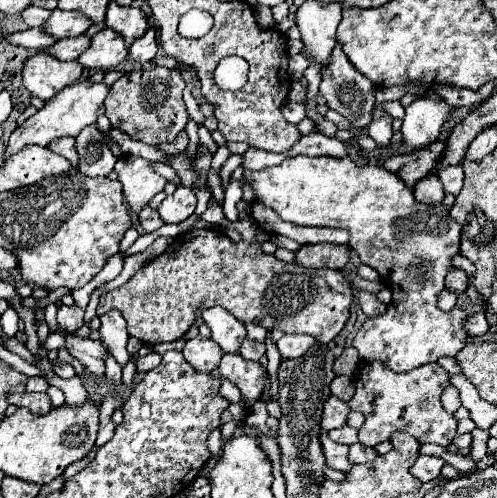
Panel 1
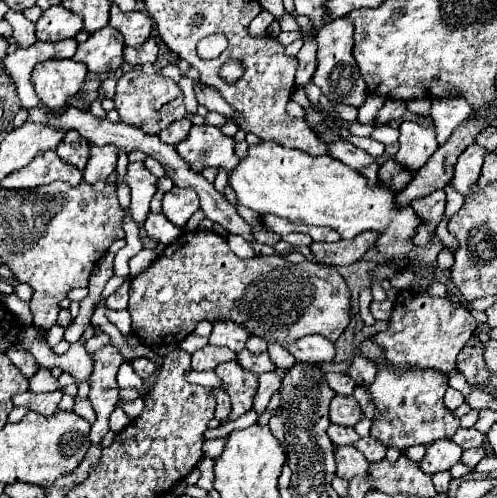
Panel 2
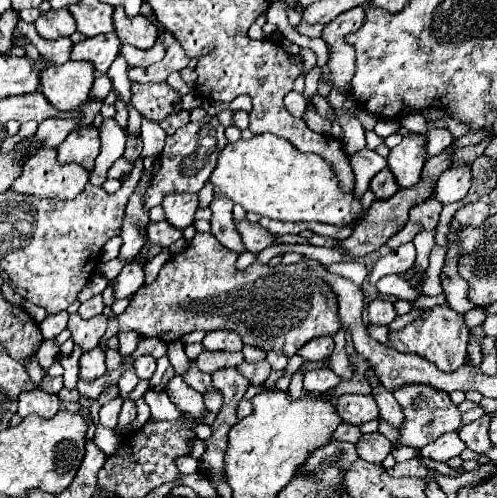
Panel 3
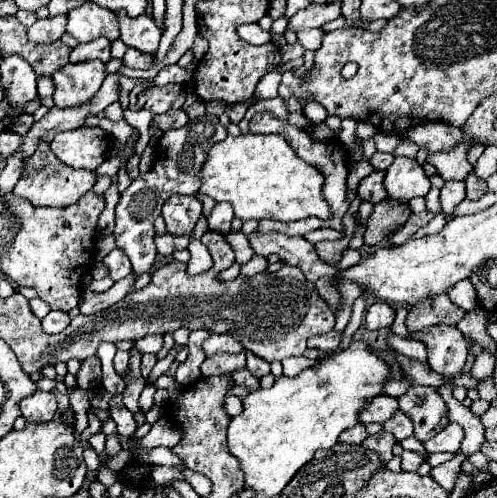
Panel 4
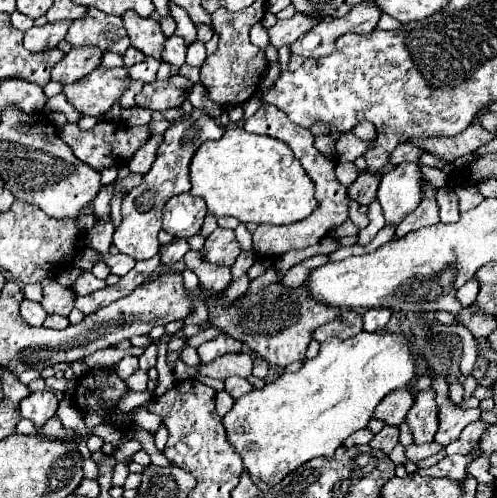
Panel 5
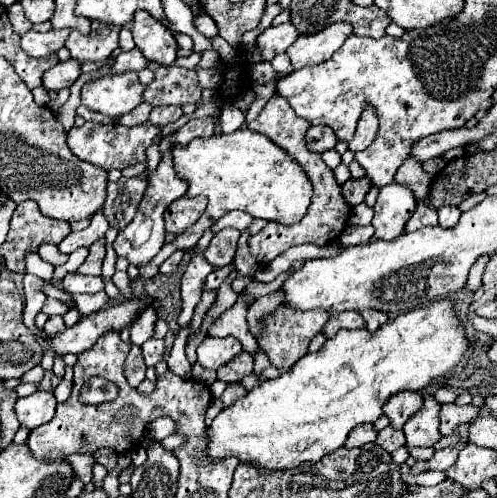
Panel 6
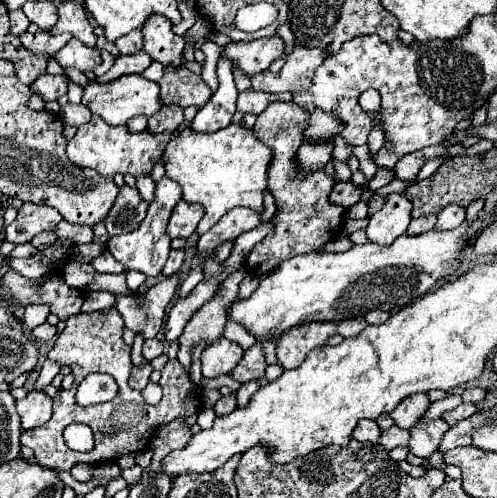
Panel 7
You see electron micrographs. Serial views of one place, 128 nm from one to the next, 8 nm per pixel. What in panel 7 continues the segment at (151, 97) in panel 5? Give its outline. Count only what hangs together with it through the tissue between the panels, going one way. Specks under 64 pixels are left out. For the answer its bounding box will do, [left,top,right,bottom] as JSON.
[158,66,212,108]

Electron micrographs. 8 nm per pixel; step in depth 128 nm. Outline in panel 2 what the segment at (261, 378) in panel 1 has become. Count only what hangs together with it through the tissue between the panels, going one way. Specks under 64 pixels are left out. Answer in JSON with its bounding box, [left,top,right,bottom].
[214,360,258,420]

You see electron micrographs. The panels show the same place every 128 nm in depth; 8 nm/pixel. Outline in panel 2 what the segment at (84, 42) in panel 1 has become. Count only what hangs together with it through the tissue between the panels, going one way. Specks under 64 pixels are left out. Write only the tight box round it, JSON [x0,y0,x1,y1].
[4,40,76,108]

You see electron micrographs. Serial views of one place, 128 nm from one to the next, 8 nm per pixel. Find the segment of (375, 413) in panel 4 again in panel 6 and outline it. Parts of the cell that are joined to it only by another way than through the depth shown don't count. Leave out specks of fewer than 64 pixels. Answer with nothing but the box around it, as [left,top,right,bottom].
[382,392,424,428]

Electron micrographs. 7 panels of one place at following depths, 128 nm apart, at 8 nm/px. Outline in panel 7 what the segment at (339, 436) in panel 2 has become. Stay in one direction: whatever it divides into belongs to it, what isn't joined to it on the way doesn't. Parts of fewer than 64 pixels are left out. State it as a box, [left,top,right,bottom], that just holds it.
[352,420,380,442]

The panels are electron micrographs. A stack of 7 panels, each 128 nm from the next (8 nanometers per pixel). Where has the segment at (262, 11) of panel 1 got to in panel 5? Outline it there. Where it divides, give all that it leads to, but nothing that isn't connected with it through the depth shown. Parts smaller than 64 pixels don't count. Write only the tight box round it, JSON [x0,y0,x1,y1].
[250,24,268,48]

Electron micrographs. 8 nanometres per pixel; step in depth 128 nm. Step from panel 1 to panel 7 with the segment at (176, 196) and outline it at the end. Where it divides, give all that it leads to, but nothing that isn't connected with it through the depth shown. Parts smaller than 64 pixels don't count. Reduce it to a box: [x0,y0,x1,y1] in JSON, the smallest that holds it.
[168,200,204,238]

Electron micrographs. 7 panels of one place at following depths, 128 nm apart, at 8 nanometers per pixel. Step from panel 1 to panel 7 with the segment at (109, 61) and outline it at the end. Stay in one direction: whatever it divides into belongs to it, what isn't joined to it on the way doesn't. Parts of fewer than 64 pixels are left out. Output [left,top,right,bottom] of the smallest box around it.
[34,74,68,100]

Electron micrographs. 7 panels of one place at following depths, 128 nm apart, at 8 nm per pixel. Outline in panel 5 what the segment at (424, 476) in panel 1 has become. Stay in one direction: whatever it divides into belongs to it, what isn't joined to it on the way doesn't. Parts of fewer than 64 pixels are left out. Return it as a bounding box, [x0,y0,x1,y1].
[428,368,480,446]

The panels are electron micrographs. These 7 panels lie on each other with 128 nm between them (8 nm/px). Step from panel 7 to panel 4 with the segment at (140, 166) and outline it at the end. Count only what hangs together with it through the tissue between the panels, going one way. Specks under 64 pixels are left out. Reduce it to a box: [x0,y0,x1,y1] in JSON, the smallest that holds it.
[50,126,112,172]

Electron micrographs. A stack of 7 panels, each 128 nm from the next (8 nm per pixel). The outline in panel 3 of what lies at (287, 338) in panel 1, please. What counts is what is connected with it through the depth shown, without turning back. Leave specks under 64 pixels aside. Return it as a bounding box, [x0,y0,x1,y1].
[298,336,334,362]

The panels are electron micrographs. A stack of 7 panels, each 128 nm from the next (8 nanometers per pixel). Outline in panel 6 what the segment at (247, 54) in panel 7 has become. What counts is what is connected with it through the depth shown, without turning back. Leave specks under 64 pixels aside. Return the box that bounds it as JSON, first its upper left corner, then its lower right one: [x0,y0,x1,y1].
[258,22,300,62]

